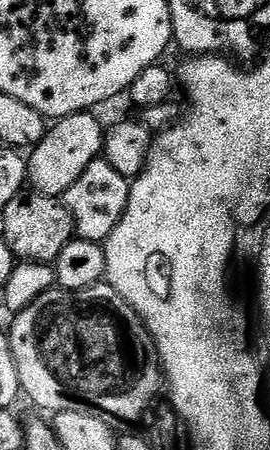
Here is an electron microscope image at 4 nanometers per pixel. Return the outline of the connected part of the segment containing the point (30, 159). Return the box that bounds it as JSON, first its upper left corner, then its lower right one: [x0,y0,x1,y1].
[27,112,105,198]

